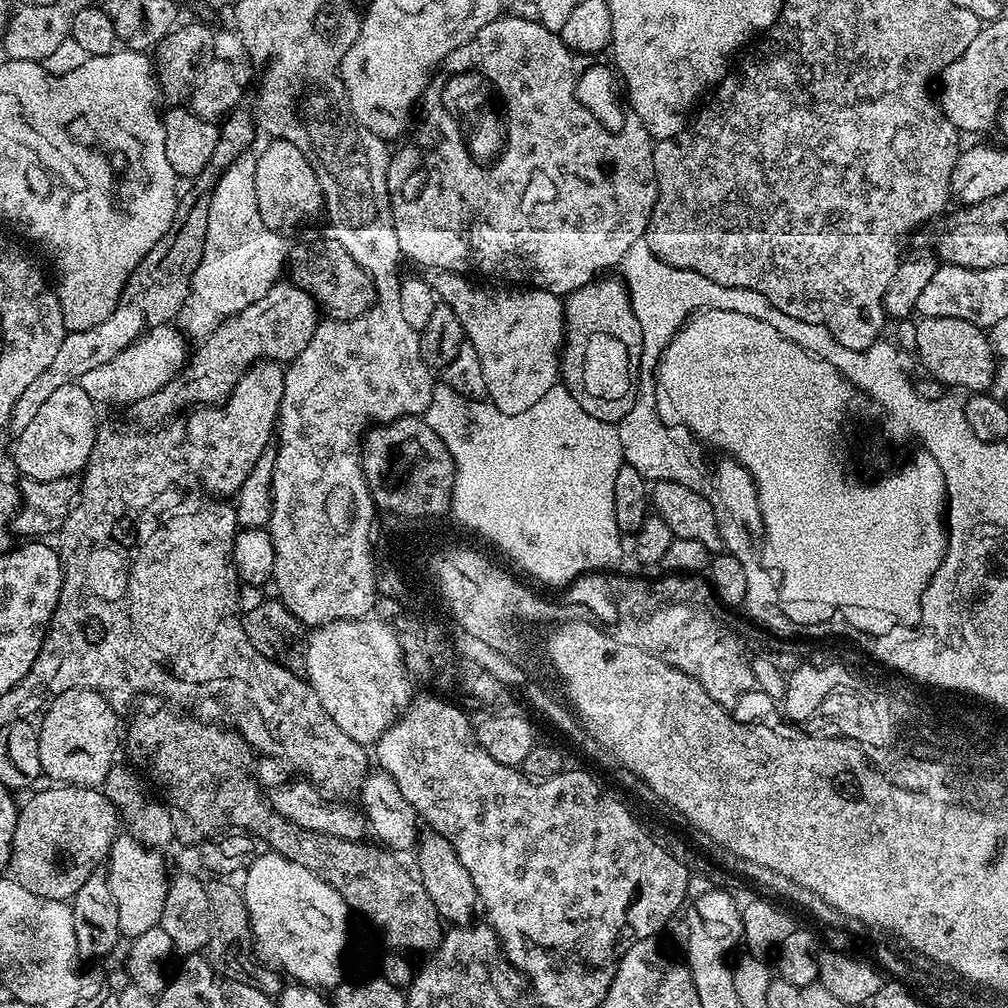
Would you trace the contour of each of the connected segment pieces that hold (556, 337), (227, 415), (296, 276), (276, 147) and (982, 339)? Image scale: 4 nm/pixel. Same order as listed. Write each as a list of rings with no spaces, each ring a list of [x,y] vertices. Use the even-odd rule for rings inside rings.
[[[432,270],[426,279],[432,288],[437,301],[450,310],[458,318],[462,326],[467,343],[478,350],[478,362],[482,362],[482,375],[485,379],[485,393],[487,399],[504,416],[522,414],[546,394],[546,390],[557,387],[558,382],[550,382],[550,358],[560,360],[560,353],[564,347],[564,306],[561,297],[547,290],[538,290],[527,286],[492,286],[496,288],[479,288],[471,284],[467,275],[446,270]]]
[[[261,362],[242,374],[223,404],[201,407],[187,417],[188,425],[182,428],[186,457],[206,493],[216,498],[235,497],[242,482],[246,482],[246,474],[254,470],[254,462],[273,443],[283,397],[284,368],[276,362]]]
[[[335,238],[304,240],[288,250],[286,272],[291,283],[316,299],[316,307],[330,320],[353,320],[371,310],[376,303],[375,284],[366,270],[354,262]]]
[[[273,139],[256,159],[254,189],[260,219],[264,226],[276,233],[285,233],[323,213],[324,195],[318,174],[311,168],[306,153],[298,150],[293,143]]]
[[[921,317],[914,330],[916,354],[931,379],[947,389],[960,388],[971,393],[985,393],[992,387],[997,367],[989,335],[976,324],[960,318]]]

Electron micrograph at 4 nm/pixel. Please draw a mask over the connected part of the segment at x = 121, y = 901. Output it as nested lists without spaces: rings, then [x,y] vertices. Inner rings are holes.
[[[127,834],[117,835],[112,844],[112,850],[108,853],[106,861],[106,873],[110,886],[110,894],[114,896],[115,905],[118,908],[118,926],[121,936],[135,938],[146,934],[146,930],[157,927],[162,918],[162,906],[168,897],[170,887],[170,871],[164,865],[163,851],[155,848],[148,848],[144,844],[139,844],[137,840]]]

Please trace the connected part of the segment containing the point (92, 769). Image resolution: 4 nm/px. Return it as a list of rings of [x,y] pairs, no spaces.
[[[75,688],[74,690],[66,690],[60,696],[55,696],[52,701],[45,707],[42,713],[42,719],[38,724],[38,731],[40,737],[38,738],[38,754],[40,757],[40,770],[45,777],[49,776],[49,781],[59,782],[64,786],[100,786],[103,785],[104,780],[108,776],[109,768],[113,767],[114,760],[112,760],[112,755],[116,752],[116,747],[121,747],[122,744],[122,724],[119,724],[118,713],[112,709],[111,706],[106,702],[106,698],[102,698],[102,694],[98,694],[94,690],[89,688]]]

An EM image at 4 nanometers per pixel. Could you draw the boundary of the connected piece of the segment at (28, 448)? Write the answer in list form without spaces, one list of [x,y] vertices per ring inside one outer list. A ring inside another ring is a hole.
[[[79,383],[58,386],[58,390],[54,390],[54,395],[31,420],[30,426],[26,426],[26,430],[15,437],[12,460],[21,472],[19,475],[30,480],[50,482],[75,477],[87,469],[90,464],[88,459],[96,446],[98,447],[96,411],[97,405],[90,394],[80,388]]]

